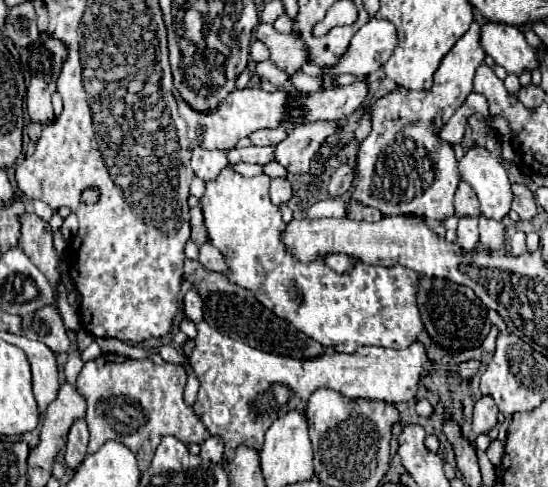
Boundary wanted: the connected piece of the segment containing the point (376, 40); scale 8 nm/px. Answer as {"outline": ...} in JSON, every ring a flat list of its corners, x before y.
{"outline":[[370,19,350,41,346,53,336,65,324,67,322,75,352,73,356,77,368,77,382,67,396,47,396,27,386,19]]}

